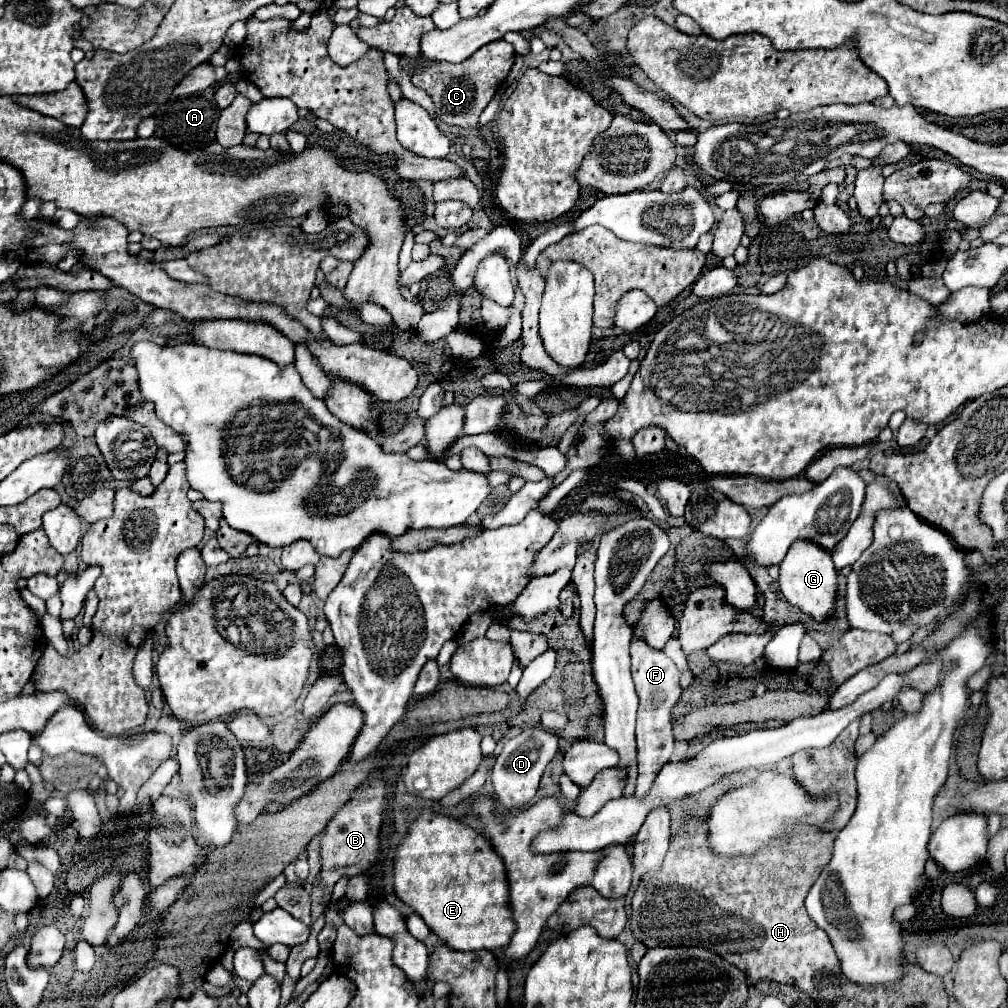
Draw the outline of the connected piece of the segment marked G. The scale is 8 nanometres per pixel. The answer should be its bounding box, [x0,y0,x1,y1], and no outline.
[778,540,836,622]

